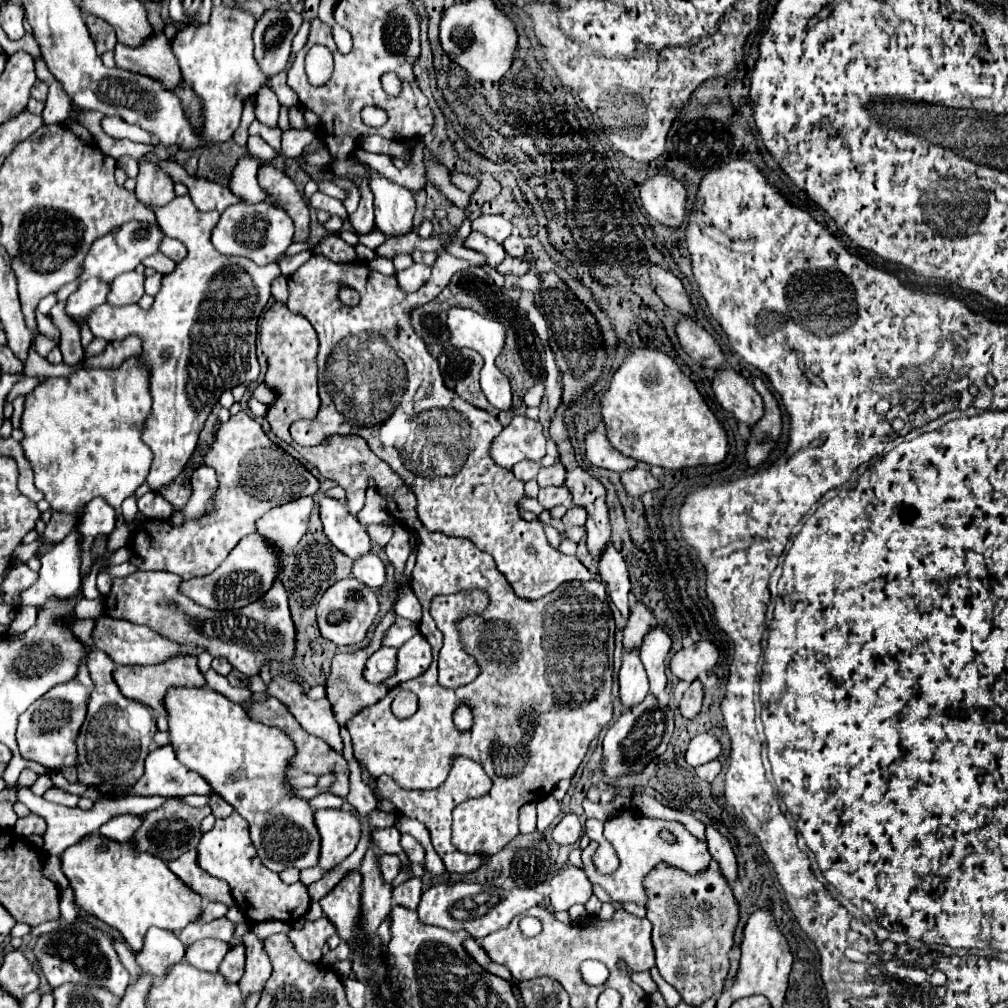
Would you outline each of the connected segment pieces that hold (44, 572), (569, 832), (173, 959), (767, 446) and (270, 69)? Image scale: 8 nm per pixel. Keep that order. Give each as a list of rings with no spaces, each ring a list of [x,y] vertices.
[[[76,530],[70,532],[64,542],[56,544],[42,556],[40,578],[34,586],[22,592],[24,606],[44,606],[48,596],[68,598],[80,588],[80,556],[76,556]]]
[[[566,814],[558,824],[556,828],[552,830],[552,838],[556,844],[576,844],[578,838],[580,838],[580,822],[578,822],[578,816],[576,814]]]
[[[150,928],[144,936],[144,946],[136,952],[136,964],[154,978],[164,976],[164,972],[172,966],[182,962],[186,946],[176,938],[174,932]]]
[[[754,378],[754,388],[764,400],[764,416],[758,420],[758,424],[752,426],[750,438],[746,442],[746,460],[750,466],[758,466],[768,458],[782,430],[782,414],[778,402],[772,396],[772,392],[766,388],[762,378]]]
[[[294,10],[264,12],[254,28],[254,58],[266,78],[276,76],[288,64],[292,38],[296,36],[302,18]]]

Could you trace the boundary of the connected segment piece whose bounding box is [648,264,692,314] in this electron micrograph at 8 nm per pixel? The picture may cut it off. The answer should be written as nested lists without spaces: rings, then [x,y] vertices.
[[[650,264],[648,268],[650,274],[650,282],[658,294],[658,298],[672,310],[680,312],[680,314],[690,314],[690,300],[686,296],[686,290],[682,286],[682,282],[668,270],[664,270],[658,264]]]

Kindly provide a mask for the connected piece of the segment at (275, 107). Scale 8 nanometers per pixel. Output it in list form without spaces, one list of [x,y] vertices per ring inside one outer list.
[[[264,84],[256,94],[256,120],[264,126],[276,126],[278,110],[280,110],[280,104],[274,90],[268,84]]]

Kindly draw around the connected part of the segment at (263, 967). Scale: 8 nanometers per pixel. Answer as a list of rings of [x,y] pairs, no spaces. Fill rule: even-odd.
[[[252,932],[244,934],[242,942],[246,946],[246,972],[240,978],[238,986],[242,996],[250,996],[254,992],[262,992],[266,980],[272,974],[272,964],[268,960],[268,954],[264,952],[262,942]]]

